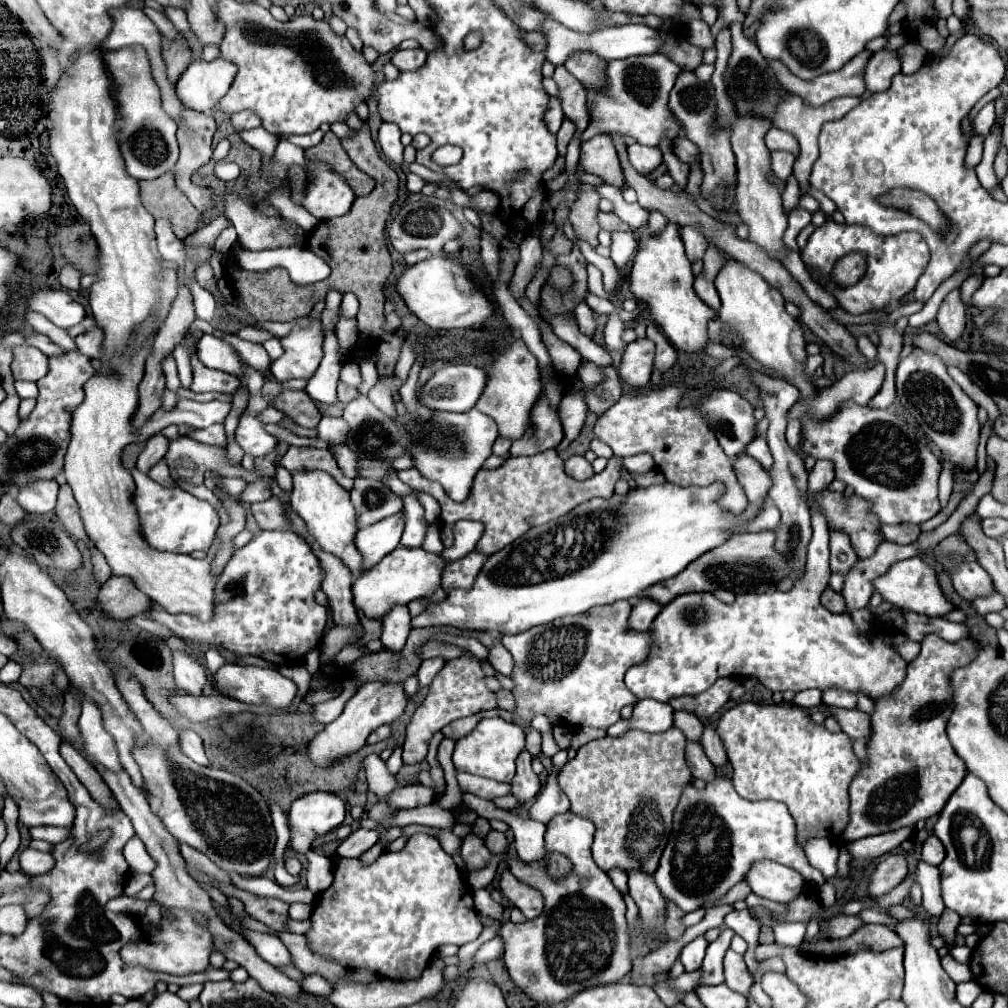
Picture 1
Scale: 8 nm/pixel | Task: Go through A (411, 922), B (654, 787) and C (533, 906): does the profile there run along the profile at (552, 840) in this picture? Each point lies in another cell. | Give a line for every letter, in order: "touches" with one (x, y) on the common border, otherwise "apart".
A: touches (468, 883)
B: touches (593, 838)
C: touches (530, 886)

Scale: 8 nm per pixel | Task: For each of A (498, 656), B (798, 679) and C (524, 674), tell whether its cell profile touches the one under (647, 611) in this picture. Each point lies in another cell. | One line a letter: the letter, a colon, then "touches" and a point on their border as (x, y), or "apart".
A: apart
B: touches (655, 617)
C: touches (629, 621)

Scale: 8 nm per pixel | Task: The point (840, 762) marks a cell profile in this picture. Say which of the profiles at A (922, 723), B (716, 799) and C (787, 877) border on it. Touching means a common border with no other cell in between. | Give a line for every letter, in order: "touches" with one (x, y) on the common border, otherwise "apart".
A: touches (849, 802)
B: touches (772, 800)
C: apart

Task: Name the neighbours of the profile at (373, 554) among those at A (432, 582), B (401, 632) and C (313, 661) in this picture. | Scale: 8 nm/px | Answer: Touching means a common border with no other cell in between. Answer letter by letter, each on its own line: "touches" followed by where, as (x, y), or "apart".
A: touches (384, 557)
B: apart
C: apart

